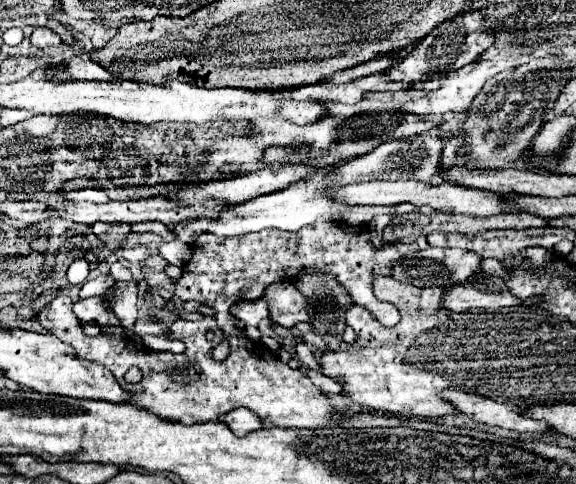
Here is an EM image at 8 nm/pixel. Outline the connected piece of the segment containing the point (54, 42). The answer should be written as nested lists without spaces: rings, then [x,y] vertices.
[[[35,27],[33,34],[31,34],[31,44],[37,46],[37,48],[47,48],[47,46],[59,46],[61,44],[61,38],[51,32],[49,28],[44,27]]]

